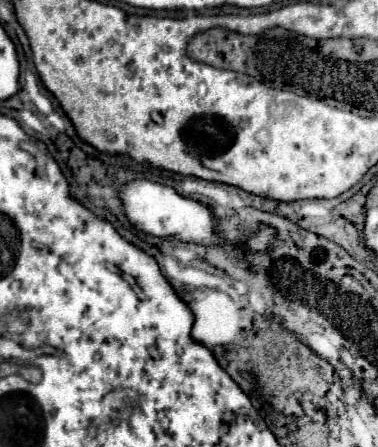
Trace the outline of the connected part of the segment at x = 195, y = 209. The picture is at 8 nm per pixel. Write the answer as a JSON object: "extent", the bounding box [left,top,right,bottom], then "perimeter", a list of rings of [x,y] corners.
{"extent":[120,180,216,244],"perimeter":[[[132,180],[120,186],[120,196],[124,200],[128,218],[144,232],[150,232],[154,236],[178,236],[182,240],[194,240],[202,244],[208,244],[212,240],[212,228],[216,222],[212,210],[196,200],[182,198],[168,186],[150,180]]]}

